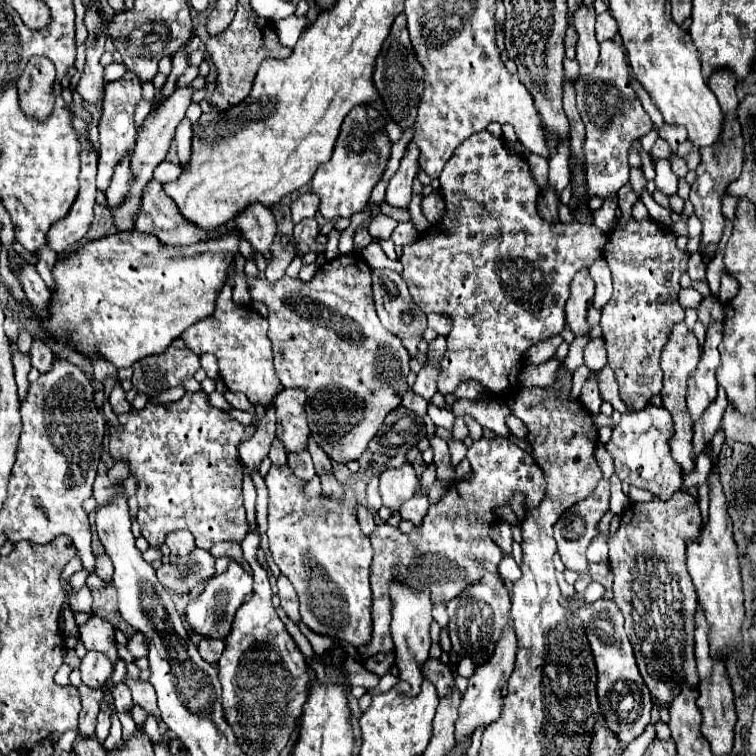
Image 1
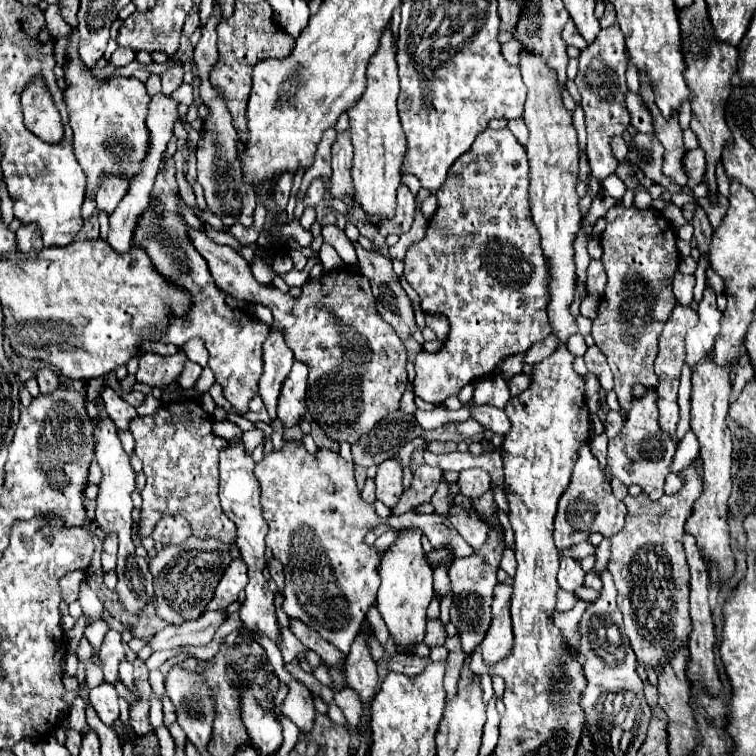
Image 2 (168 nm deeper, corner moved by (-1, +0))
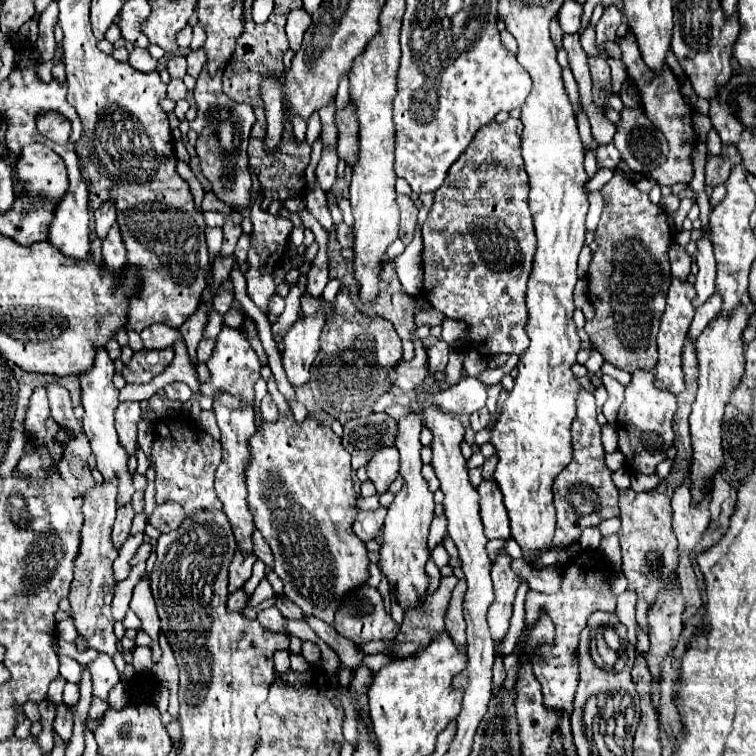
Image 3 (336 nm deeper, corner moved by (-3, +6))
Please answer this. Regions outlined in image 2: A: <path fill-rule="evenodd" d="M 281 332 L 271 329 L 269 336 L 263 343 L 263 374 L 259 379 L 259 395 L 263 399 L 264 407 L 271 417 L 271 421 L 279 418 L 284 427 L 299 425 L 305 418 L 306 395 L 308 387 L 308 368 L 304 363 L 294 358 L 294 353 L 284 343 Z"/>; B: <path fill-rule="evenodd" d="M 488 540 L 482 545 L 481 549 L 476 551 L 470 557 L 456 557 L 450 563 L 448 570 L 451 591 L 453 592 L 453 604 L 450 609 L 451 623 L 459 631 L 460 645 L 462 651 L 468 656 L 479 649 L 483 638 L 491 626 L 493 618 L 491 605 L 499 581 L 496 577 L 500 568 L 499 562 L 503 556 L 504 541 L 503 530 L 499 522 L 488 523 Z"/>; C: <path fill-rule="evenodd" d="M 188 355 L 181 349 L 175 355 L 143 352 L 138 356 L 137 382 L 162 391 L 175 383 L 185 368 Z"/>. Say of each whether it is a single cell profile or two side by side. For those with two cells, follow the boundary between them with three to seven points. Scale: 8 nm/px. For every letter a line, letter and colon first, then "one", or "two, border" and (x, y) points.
A: two, border (295, 359), (278, 394), (277, 417)
B: one
C: one

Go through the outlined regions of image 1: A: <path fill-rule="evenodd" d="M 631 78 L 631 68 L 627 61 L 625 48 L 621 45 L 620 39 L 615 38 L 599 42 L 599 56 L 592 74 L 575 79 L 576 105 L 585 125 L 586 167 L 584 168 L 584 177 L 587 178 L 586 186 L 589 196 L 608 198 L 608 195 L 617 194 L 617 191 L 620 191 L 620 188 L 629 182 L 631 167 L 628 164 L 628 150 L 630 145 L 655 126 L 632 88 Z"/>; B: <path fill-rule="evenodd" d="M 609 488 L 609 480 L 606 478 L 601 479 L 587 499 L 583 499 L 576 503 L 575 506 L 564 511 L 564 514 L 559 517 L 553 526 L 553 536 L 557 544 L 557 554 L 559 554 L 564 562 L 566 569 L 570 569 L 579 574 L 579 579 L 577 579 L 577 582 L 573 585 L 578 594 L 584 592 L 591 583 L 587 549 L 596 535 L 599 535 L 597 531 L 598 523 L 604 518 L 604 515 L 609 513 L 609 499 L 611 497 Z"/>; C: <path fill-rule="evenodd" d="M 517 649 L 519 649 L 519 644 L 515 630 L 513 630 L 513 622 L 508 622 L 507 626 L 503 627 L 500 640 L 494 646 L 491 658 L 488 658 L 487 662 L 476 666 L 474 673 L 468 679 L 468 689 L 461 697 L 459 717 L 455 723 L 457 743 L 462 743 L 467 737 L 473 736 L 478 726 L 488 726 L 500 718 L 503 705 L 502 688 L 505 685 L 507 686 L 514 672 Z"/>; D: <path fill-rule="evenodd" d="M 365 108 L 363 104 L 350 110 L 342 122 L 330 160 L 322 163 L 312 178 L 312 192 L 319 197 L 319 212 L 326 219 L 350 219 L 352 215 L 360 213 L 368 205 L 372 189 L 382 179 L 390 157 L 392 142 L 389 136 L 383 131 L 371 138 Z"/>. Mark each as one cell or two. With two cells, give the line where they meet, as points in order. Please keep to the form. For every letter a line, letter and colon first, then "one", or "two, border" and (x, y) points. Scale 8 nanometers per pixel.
A: one
B: one
C: one
D: one

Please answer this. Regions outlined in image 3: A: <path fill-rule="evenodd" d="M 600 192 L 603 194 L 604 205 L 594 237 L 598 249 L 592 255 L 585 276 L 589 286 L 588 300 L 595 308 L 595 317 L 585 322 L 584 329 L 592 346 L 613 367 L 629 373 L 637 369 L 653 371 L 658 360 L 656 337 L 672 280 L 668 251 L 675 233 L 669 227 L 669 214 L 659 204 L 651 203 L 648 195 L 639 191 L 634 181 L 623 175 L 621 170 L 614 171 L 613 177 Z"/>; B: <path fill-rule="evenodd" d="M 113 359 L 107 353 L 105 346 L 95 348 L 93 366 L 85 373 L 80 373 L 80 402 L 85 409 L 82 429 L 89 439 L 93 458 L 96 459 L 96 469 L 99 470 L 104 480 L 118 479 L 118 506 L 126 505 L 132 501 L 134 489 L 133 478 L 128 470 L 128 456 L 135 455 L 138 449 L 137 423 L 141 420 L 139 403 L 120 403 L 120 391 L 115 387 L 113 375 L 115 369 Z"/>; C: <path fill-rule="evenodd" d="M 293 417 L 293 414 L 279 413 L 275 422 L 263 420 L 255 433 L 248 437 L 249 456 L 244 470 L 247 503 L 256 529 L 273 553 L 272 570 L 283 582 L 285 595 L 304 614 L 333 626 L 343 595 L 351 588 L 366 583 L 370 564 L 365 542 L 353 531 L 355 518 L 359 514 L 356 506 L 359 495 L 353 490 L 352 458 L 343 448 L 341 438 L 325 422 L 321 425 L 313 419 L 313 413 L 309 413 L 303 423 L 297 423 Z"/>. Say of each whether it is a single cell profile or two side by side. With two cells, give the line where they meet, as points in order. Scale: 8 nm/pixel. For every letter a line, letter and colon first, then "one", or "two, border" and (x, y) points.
A: one
B: two, border (120, 403), (116, 407), (113, 417), (119, 444), (127, 456)
C: one

